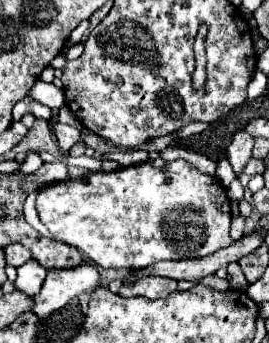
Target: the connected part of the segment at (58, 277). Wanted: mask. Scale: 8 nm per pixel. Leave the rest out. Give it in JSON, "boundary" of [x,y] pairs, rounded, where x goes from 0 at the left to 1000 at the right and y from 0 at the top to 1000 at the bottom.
{"boundary":[[[290,773],[275,784],[186,784],[149,854],[119,866],[126,872],[119,913],[134,913],[141,930],[178,930],[178,918],[230,901],[268,866],[290,866],[305,854],[342,854],[364,831],[372,831],[372,802],[349,773]]]}

